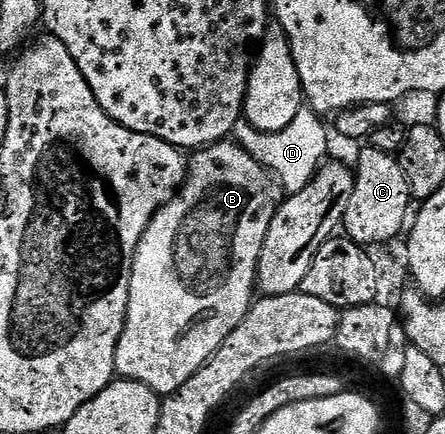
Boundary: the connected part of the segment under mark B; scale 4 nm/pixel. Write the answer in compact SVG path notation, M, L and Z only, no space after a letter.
M226 139L216 141L213 145L207 145L204 149L198 149L188 158L185 182L177 190L177 194L163 206L151 219L139 247L135 251L133 270L131 271L131 291L127 305L127 319L123 327L123 335L119 339L119 347L115 351L116 376L127 381L138 381L158 395L168 395L179 391L187 379L210 361L219 351L221 344L239 327L239 323L249 314L249 306L255 300L255 286L257 284L257 264L259 255L263 251L263 243L267 239L267 227L271 227L271 219L275 219L279 204L279 186L272 173L263 168L256 159L237 144L236 140Z

